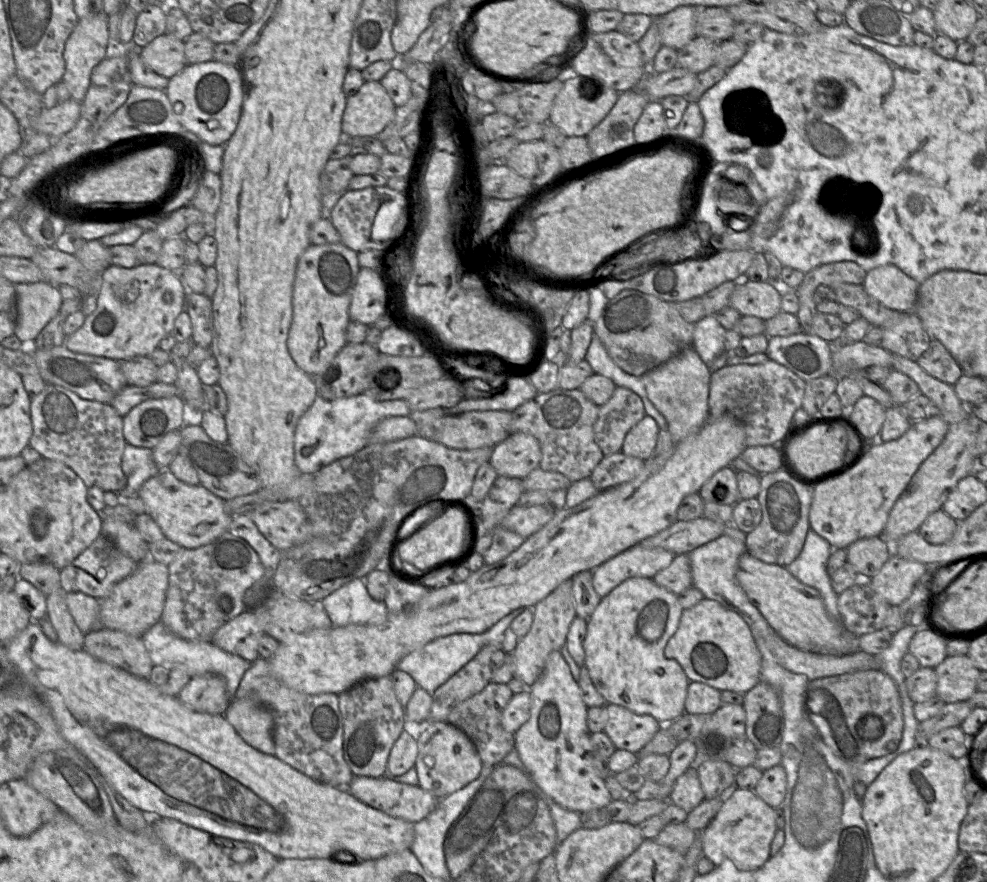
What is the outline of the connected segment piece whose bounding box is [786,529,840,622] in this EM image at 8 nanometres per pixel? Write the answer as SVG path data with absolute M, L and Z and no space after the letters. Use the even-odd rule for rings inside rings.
M810 529L800 555L786 568L800 582L818 590L828 614L840 622L838 594L833 590L827 573L827 562L832 550L829 542Z

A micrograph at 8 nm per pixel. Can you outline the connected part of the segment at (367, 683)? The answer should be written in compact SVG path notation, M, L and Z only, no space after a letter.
M390 676L364 680L337 695L343 720L343 755L354 776L387 774L390 750L405 728L406 715L394 692Z

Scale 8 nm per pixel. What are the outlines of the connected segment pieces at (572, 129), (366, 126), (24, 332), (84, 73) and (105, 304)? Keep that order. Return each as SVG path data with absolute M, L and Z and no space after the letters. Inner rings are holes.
M582 76L572 77L564 82L550 111L549 122L561 129L567 137L586 136L610 112L618 100L619 93L609 87L594 88L592 79Z
M365 81L358 92L346 99L341 130L344 137L377 136L394 118L396 106L378 81Z
M48 281L17 283L15 291L18 315L14 335L30 344L59 313L63 298L58 286Z
M101 12L93 16L78 19L78 22L66 41L63 57L65 72L62 81L67 85L71 98L82 102L91 83L91 75L98 66L110 54L110 38L108 29L108 16Z
M141 264L133 268L110 265L102 273L102 287L95 311L86 316L78 330L66 336L64 345L75 353L114 360L148 356L164 337L172 333L185 303L186 293L180 272L157 264Z

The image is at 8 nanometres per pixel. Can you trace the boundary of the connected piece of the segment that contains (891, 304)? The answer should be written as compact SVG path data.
M894 265L869 270L862 285L869 296L888 309L897 312L915 309L919 284Z

